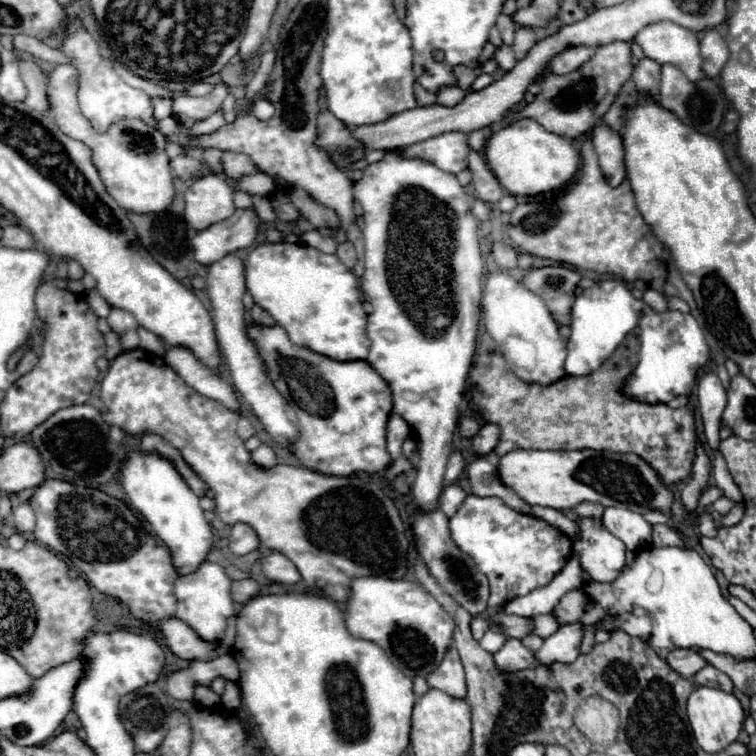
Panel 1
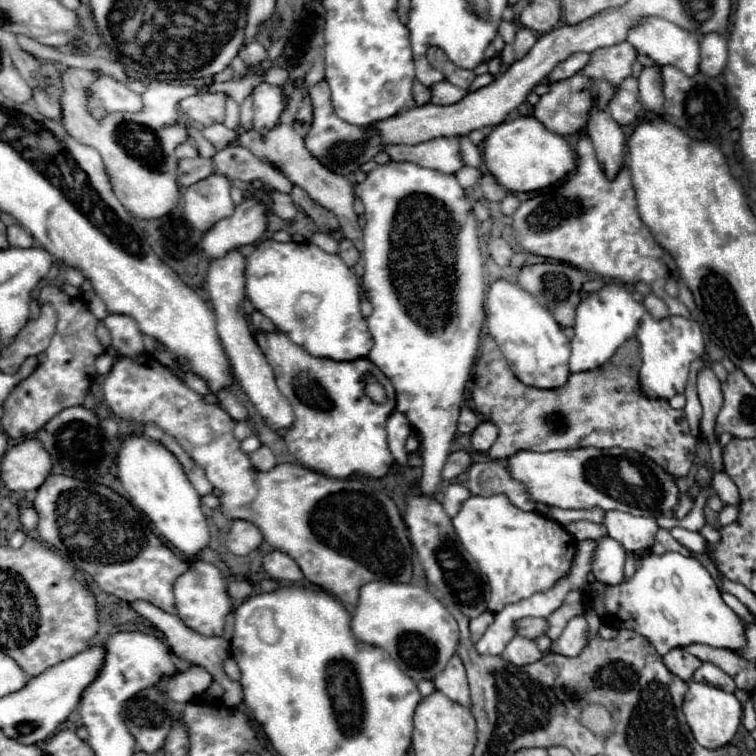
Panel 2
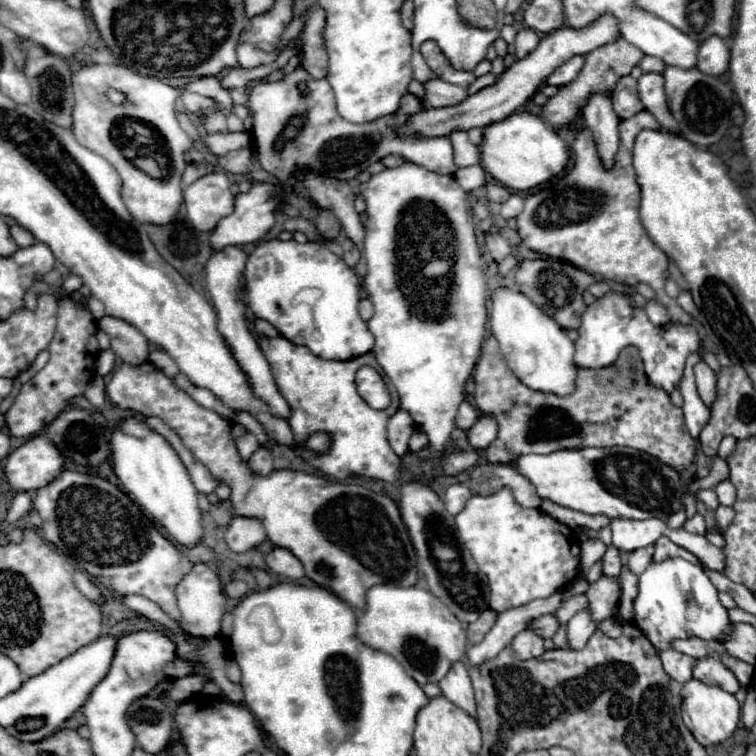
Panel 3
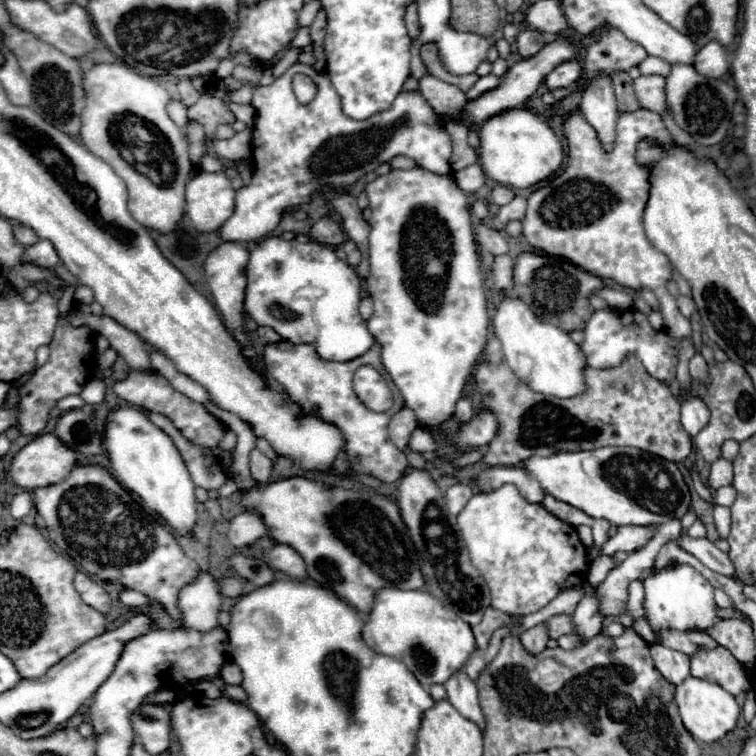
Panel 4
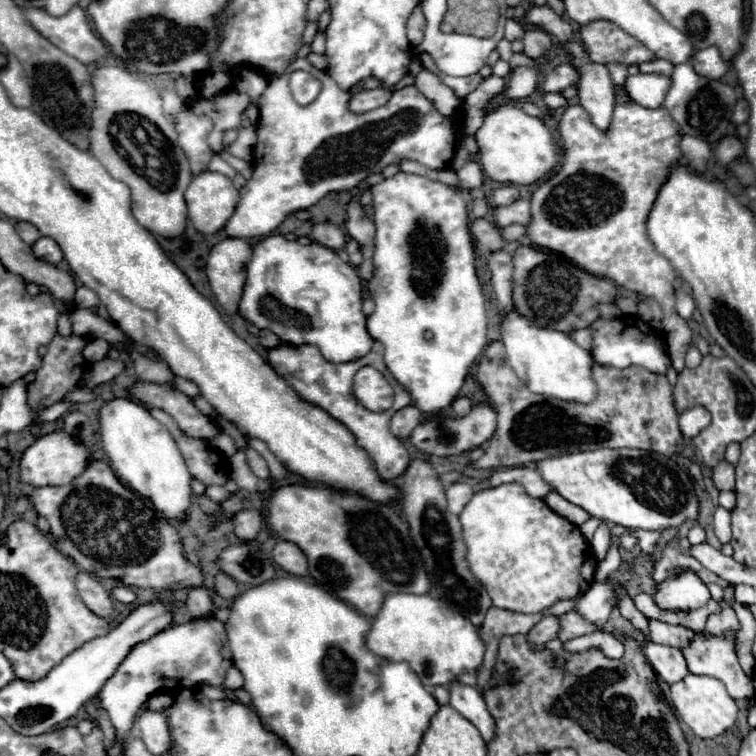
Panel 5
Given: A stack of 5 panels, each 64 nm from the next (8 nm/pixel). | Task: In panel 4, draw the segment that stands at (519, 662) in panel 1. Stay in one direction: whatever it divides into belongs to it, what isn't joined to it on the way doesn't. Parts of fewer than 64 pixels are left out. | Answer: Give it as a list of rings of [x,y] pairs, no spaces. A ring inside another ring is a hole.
[[[542,622],[538,626],[534,626],[532,630],[526,630],[524,634],[520,634],[520,640],[522,644],[526,646],[526,650],[530,654],[540,654],[540,650],[546,648],[546,642],[548,642],[548,626]]]

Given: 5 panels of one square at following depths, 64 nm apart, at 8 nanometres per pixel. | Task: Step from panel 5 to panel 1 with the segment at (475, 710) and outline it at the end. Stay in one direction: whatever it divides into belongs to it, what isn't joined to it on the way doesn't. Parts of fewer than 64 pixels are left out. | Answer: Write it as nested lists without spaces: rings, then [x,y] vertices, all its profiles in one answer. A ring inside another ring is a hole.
[[[454,648],[448,650],[444,662],[426,678],[430,688],[438,688],[452,698],[466,698],[466,682],[464,682],[464,668],[460,656]]]

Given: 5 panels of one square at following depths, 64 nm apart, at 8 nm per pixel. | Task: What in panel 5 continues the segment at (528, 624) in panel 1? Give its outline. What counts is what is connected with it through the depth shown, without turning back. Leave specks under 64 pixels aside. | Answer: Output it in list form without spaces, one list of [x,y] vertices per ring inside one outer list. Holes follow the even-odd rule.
[[[576,610],[564,614],[560,618],[560,640],[570,640],[570,638],[578,638],[578,636],[586,636],[586,634],[592,634],[598,630],[596,624],[588,622],[586,618],[582,618]]]

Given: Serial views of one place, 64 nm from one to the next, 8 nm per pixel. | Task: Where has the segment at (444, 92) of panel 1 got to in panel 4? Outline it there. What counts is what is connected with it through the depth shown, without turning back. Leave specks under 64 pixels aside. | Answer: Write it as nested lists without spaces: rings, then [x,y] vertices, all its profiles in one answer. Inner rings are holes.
[[[426,74],[420,78],[418,90],[440,116],[442,116],[444,108],[464,108],[464,104],[466,104],[466,94],[460,88],[456,88],[432,74]]]

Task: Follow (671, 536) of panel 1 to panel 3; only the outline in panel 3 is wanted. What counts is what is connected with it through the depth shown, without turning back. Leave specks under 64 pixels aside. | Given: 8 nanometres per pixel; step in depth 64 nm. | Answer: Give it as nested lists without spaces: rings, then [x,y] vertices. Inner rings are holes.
[[[662,536],[662,538],[658,538],[658,542],[656,542],[656,554],[654,554],[654,560],[656,560],[656,562],[662,562],[662,560],[668,560],[668,558],[684,558],[684,560],[688,560],[688,562],[692,562],[692,564],[702,566],[694,554],[690,554],[688,550],[676,546],[670,538]]]

